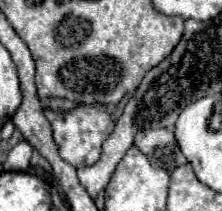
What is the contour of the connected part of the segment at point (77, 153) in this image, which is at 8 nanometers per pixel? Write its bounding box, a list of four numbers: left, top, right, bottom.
[44,103,116,167]

